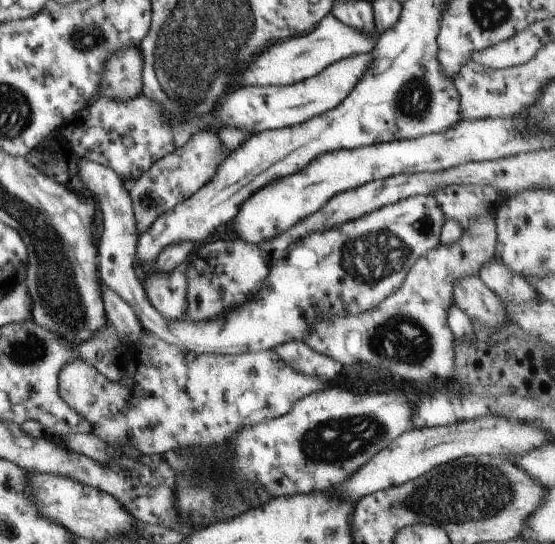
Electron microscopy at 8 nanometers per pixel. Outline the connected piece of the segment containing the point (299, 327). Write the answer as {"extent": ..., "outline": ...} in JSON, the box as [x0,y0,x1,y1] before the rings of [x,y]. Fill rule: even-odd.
{"extent":[77,159,446,355],"outline":[[[80,159],[77,162],[77,175],[85,192],[98,205],[102,216],[103,231],[95,244],[101,284],[114,291],[130,305],[144,331],[152,333],[166,344],[177,346],[186,353],[237,355],[273,350],[282,343],[304,339],[309,334],[311,323],[315,319],[325,317],[330,319],[337,315],[355,315],[372,310],[389,294],[398,290],[408,269],[420,257],[438,246],[441,226],[446,219],[432,195],[412,195],[381,206],[370,214],[349,220],[327,231],[309,234],[290,245],[286,256],[270,264],[268,274],[254,297],[239,307],[225,311],[224,315],[214,320],[189,323],[180,319],[164,318],[145,296],[139,272],[135,267],[137,228],[131,200],[122,178],[118,177],[108,165],[88,159]]]}

